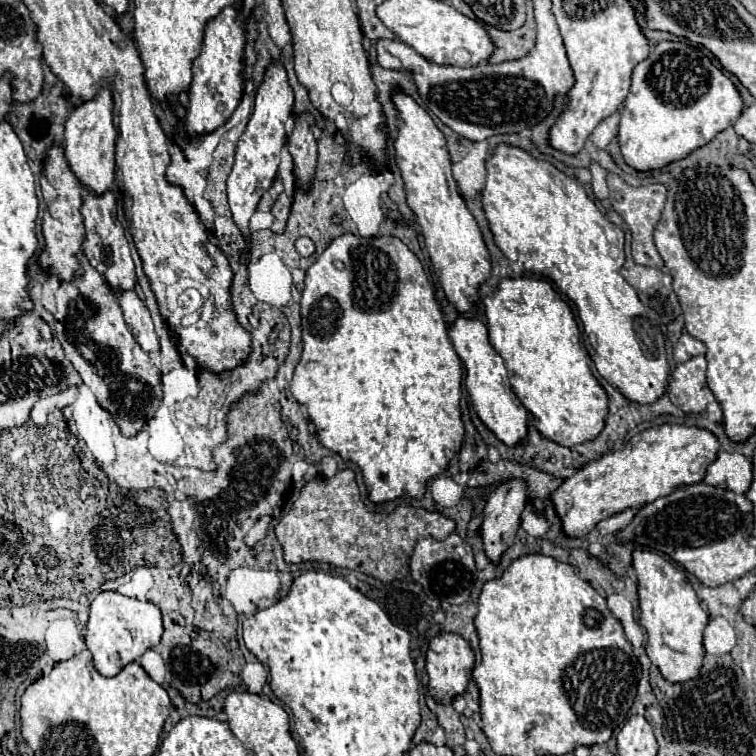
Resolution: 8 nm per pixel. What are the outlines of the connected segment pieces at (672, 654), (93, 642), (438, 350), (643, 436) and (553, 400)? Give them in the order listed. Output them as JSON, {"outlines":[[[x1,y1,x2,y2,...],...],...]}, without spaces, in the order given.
{"outlines":[[[634,549,632,567,638,577,640,625,648,633,646,653,650,661,672,683,694,679,704,657,702,633,708,625,708,613,700,607,700,599,692,589,686,571,650,549]],[[102,591,90,605,90,619,86,623,84,639,94,657,96,669,104,677,114,677,124,665,140,661,144,651,156,647,162,637,162,613,152,601,126,597,118,591]],[[344,233,330,241,322,255,318,255,316,263,308,267,304,293,302,293,302,341,304,351,302,359,294,371,294,379,290,385,292,395,298,403,308,407,308,417,316,425,316,437,320,443,332,451,336,451,342,459,356,463,362,469,364,483,368,487,368,495,374,503,392,501,398,497,414,497,422,499,426,483,440,473,446,471,450,459,460,451,464,437,464,423,460,417,460,395,462,395,462,361,456,355,452,341,448,337,448,329,444,317,438,309,434,289,418,261,418,257,402,243,398,237,382,235,382,237,360,237,354,233]],[[664,423,636,433,622,451,604,453,600,459,586,463,576,475,564,479,558,491,554,491,554,507,562,519,566,535,584,537,602,519,614,513,634,505,652,503,658,497,670,495,680,485,700,483,718,451,718,437,700,427]],[[506,277,500,281,498,291,490,297,484,297,482,303,484,303,488,333,490,333,490,343,504,359,510,385,516,397,520,399,520,403,530,411,534,419,532,425,544,437,566,447,594,439,604,427,604,419,608,413,608,395,592,375,590,355,580,339,578,323,564,297,546,279]]]}

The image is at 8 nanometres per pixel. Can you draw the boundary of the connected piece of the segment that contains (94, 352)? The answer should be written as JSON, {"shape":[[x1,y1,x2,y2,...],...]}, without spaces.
{"shape":[[80,251,76,259,80,261,82,273,72,281,62,281,56,291,56,333,84,385,90,387,98,403,116,419,122,433,134,435,148,419,152,419,158,401,162,399,160,369,136,343,124,321,118,299,104,277,90,265,84,251]]}

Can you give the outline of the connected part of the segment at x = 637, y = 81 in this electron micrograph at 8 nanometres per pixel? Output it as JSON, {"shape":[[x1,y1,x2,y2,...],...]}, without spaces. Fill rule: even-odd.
{"shape":[[660,41,652,53,634,67,632,87,626,97,626,105,620,119,618,141,624,161,638,169,658,169,670,161,682,159,694,149,706,145,716,133,724,131,732,121,744,111,744,101,730,77,722,73,720,67,712,63,712,57,704,47,692,45,688,41]]}

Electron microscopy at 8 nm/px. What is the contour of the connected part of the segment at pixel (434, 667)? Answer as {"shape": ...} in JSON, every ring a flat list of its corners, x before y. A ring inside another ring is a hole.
{"shape":[[438,633,428,647,426,653,426,671,428,671,428,691,438,703,450,703,456,695,464,693,468,687,468,679,474,667,474,651,470,643,458,633]]}

